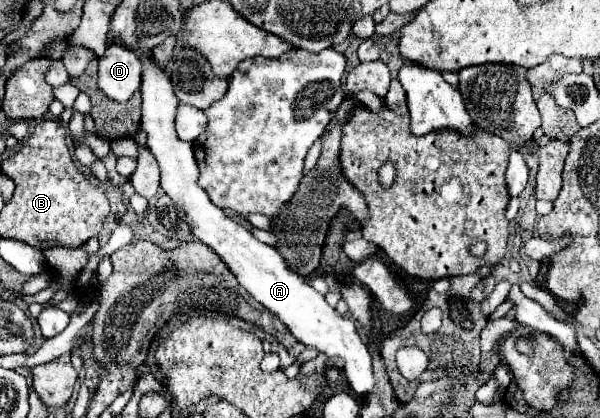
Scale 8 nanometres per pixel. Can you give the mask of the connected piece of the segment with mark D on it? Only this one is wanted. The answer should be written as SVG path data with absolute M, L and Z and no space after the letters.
M107 45L105 55L99 57L99 79L97 79L99 89L113 101L127 101L141 85L141 61L137 59L137 55L121 45Z

